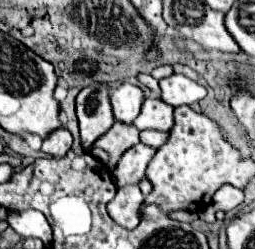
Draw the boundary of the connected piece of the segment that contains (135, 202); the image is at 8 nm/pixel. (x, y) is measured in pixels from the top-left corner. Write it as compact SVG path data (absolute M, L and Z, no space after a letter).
M125 186L117 190L117 196L107 204L109 216L123 228L135 228L141 218L143 194L139 186Z

